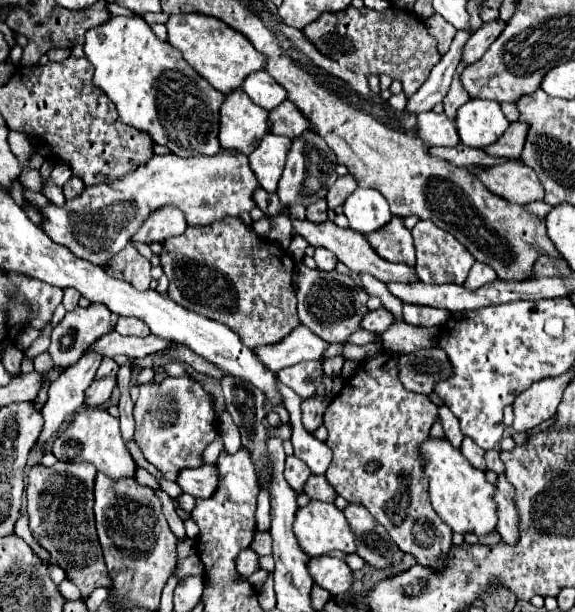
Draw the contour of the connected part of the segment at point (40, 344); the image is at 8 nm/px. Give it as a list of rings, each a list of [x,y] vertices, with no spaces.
[[[46,325],[46,329],[42,329],[42,335],[24,351],[24,357],[34,359],[36,355],[44,353],[48,349],[48,345],[50,345],[50,333],[52,333],[52,325]]]

